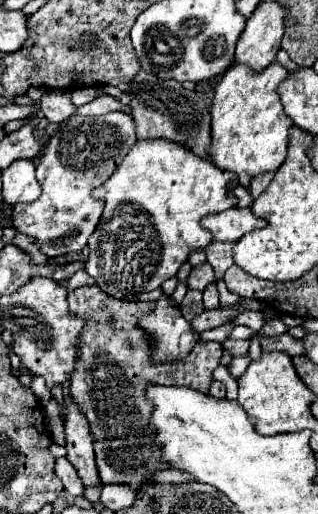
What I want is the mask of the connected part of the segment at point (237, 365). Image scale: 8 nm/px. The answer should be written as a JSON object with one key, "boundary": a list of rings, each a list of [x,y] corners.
{"boundary":[[[246,353],[246,355],[238,355],[238,357],[234,357],[232,359],[232,363],[230,363],[230,371],[232,371],[232,377],[234,379],[238,379],[244,371],[246,371],[246,367],[250,365],[250,355]]]}

